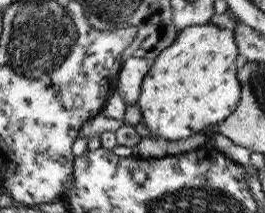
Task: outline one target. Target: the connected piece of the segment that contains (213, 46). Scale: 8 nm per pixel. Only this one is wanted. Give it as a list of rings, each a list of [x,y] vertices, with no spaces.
[[[208,23],[178,30],[174,42],[154,58],[150,70],[146,72],[146,78],[142,78],[140,94],[136,97],[135,103],[140,109],[142,124],[150,134],[170,141],[185,139],[204,130],[206,126],[225,120],[235,110],[240,94],[240,84],[234,65],[238,50],[233,38],[230,26],[216,27]]]

